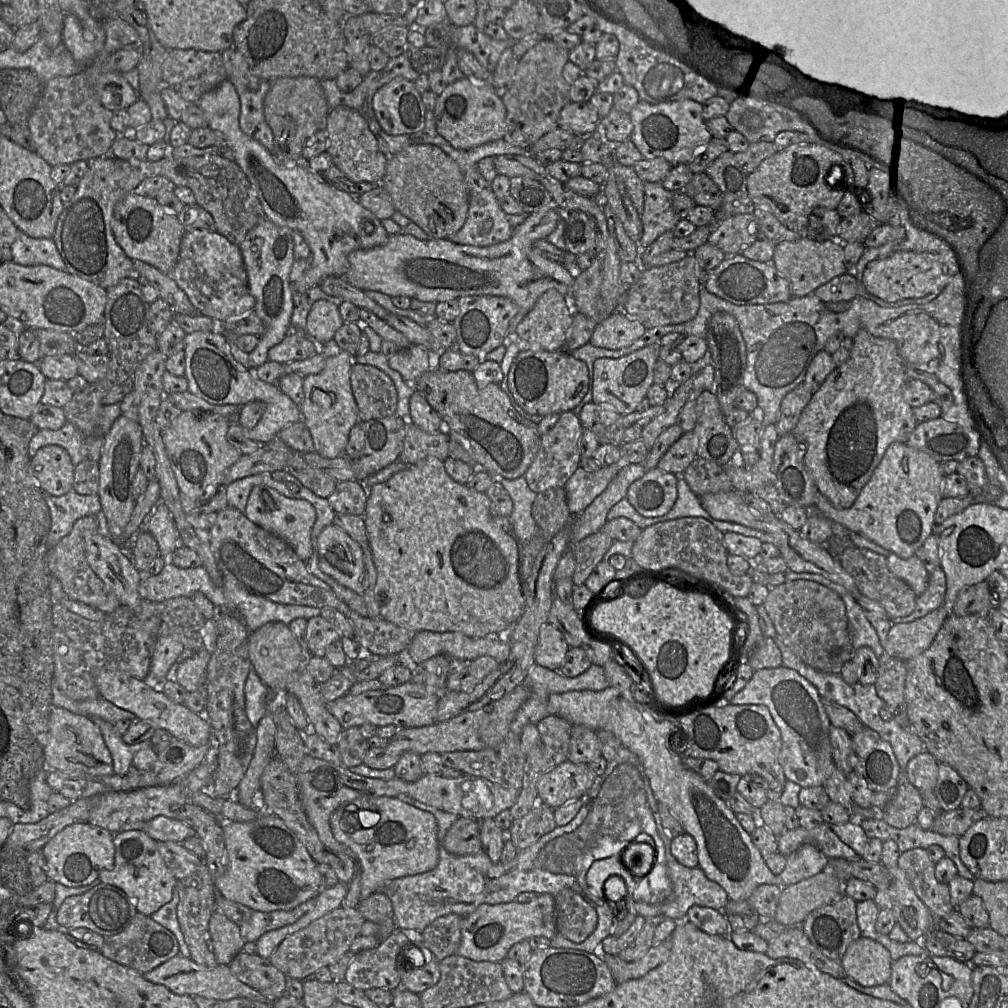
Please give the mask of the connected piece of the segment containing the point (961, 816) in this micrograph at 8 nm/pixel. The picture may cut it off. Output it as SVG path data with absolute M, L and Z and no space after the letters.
M982 808L964 809L942 812L936 817L931 831L943 836L962 836L974 823L987 816Z

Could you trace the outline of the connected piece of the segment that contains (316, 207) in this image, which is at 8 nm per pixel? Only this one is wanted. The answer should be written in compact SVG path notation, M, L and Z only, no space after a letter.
M226 79L216 88L206 91L198 101L198 106L204 112L208 127L220 133L224 144L233 151L234 162L245 173L256 191L266 217L276 225L299 231L310 247L313 261L303 275L291 283L293 295L305 293L313 286L319 285L327 276L342 276L349 268L348 255L352 251L372 249L387 242L389 234L381 224L381 220L363 207L356 197L326 181L322 173L312 171L304 162L278 162L260 142L240 130L240 100L230 80Z

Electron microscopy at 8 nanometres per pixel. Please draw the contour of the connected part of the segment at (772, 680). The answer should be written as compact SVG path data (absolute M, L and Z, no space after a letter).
M783 666L755 670L749 682L731 699L730 704L766 706L780 731L782 741L780 763L786 779L795 782L802 788L825 785L836 769L830 742L831 723L822 705L822 698L815 686L808 680L795 670Z

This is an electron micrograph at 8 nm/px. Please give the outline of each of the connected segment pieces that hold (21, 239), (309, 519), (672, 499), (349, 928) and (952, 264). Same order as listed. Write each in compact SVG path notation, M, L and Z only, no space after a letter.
M22 231L11 244L11 261L23 266L46 265L65 271L65 264L50 238L34 238Z
M257 485L250 492L245 516L256 525L283 539L302 561L306 562L312 555L311 531L316 521L316 511L307 500L286 497L266 485Z
M658 467L651 469L629 486L626 499L644 517L663 516L676 502L677 479Z
M340 906L311 922L305 928L286 936L269 957L274 967L286 977L297 980L313 979L313 975L322 967L338 961L354 939L360 935L365 918L356 908Z
M900 199L899 205L900 227L905 229L905 238L880 247L865 247L859 262L848 272L856 279L858 296L884 308L930 301L961 271L958 257L948 242L917 227L910 218L909 207L905 201Z

